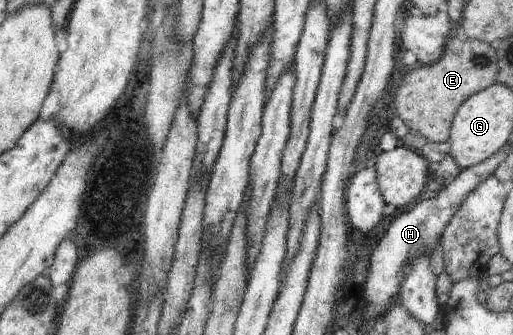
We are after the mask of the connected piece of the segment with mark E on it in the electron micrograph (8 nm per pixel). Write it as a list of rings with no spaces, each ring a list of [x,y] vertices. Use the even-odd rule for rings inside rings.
[[[453,34],[445,40],[439,61],[407,69],[395,93],[397,115],[410,130],[418,131],[429,142],[447,142],[459,106],[474,93],[495,84],[497,74],[497,52],[492,44],[471,38],[461,40]]]

